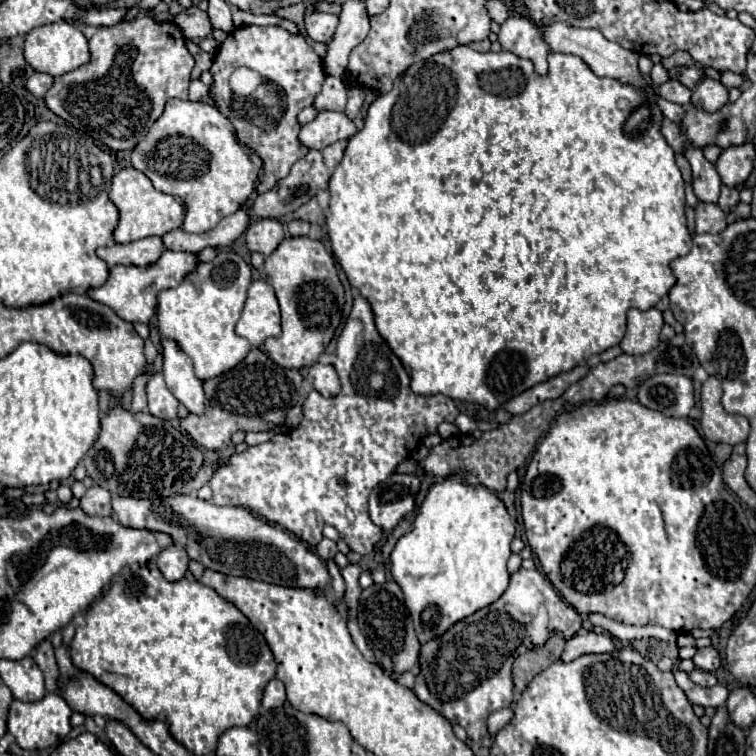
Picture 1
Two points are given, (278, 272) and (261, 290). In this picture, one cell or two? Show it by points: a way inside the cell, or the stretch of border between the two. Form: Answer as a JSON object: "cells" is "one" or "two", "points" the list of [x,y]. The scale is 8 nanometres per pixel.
{"cells":"two","points":[[263,347],[263,343],[268,338],[278,337],[281,334],[281,312],[278,299],[276,298],[274,288],[264,277]]}

